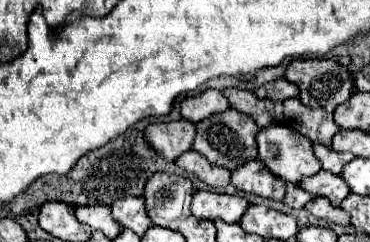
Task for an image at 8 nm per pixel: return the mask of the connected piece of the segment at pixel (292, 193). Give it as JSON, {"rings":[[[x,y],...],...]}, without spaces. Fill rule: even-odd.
{"rings":[[[248,161],[236,171],[232,171],[232,185],[244,193],[254,193],[272,201],[284,201],[288,195],[288,203],[298,203],[296,209],[302,209],[314,197],[298,185],[288,185],[286,181],[274,177],[262,161]],[[296,197],[300,201],[296,201]]]}

